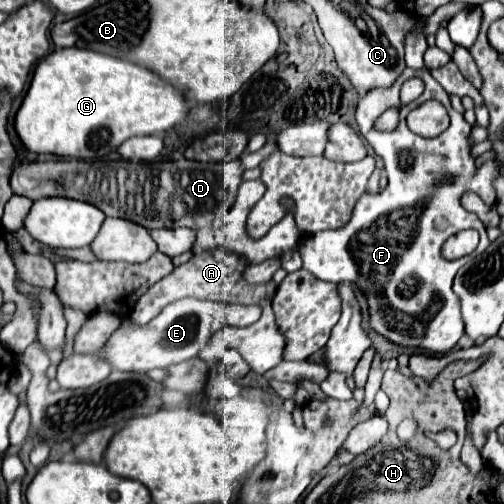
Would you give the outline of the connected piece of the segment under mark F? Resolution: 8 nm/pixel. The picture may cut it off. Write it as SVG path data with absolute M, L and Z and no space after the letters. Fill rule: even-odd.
M406 68L390 88L372 88L370 92L362 94L356 110L356 122L362 136L384 160L388 186L378 194L362 194L362 198L356 202L352 220L344 228L310 236L300 248L304 268L320 280L333 283L335 280L348 280L362 288L368 298L370 322L374 330L386 336L390 342L402 344L408 350L422 348L432 354L446 354L464 334L460 300L452 292L452 280L468 258L476 258L490 244L484 224L476 214L462 208L460 198L464 192L472 190L484 200L484 204L492 206L496 202L494 178L498 172L498 162L486 160L480 168L476 166L470 146L472 126L460 112L452 108L450 96L426 68ZM412 76L420 76L426 90L410 104L402 104L400 86ZM426 100L442 102L450 114L448 130L436 138L422 138L410 132L406 126L406 114ZM390 106L400 110L398 126L392 132L376 130L374 120L380 118ZM466 228L480 232L478 248L460 260L444 260L440 256L442 244L452 234ZM394 310L410 316L394 316Z

